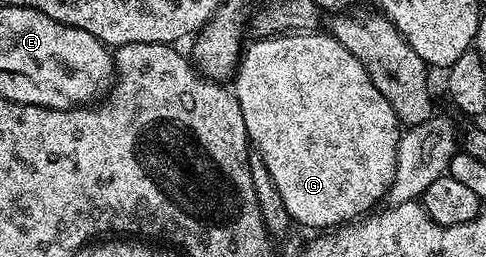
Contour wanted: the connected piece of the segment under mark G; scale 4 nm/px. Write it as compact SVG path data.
M288 33L269 36L265 39L256 38L242 52L237 70L234 72L233 90L241 105L241 117L245 117L247 138L254 150L262 155L265 169L269 169L269 177L273 177L273 185L277 185L277 193L285 201L285 209L296 224L303 227L323 227L319 229L335 229L340 225L350 224L360 217L366 216L381 199L388 194L394 171L397 169L398 143L401 134L399 118L393 113L393 105L373 85L369 73L365 73L365 65L341 45L330 33Z

